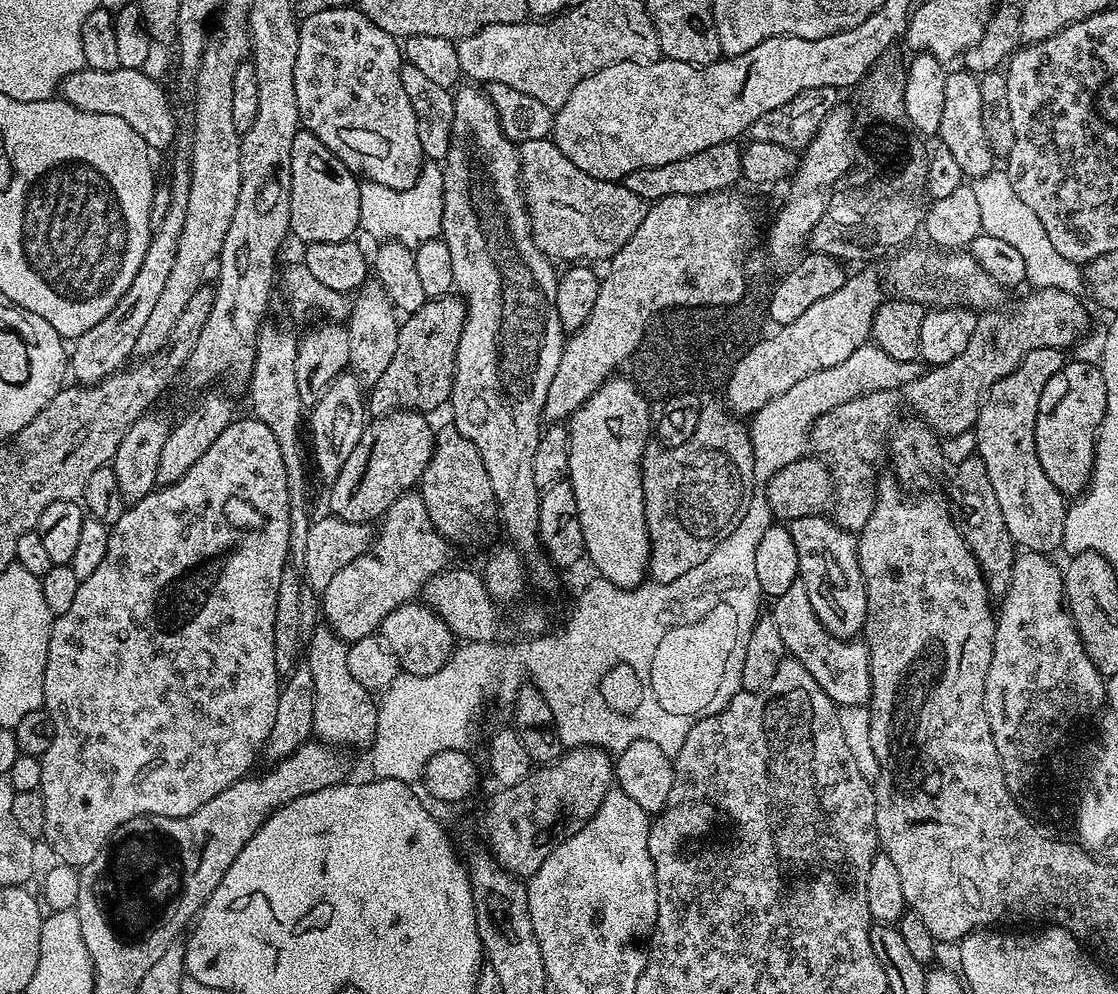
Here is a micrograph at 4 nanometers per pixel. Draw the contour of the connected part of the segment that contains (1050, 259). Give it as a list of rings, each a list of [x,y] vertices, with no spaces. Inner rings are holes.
[[[993,170],[985,176],[979,177],[971,185],[974,194],[978,197],[978,206],[982,213],[981,233],[994,238],[1002,238],[1018,250],[1022,262],[1026,264],[1026,281],[1033,289],[1053,288],[1063,292],[1079,293],[1082,288],[1081,265],[1070,262],[1070,258],[1062,258],[1050,238],[1046,238],[1046,230],[1042,230],[1042,222],[1038,222],[1034,210],[1014,194],[1014,186],[1010,186],[1007,171]]]

